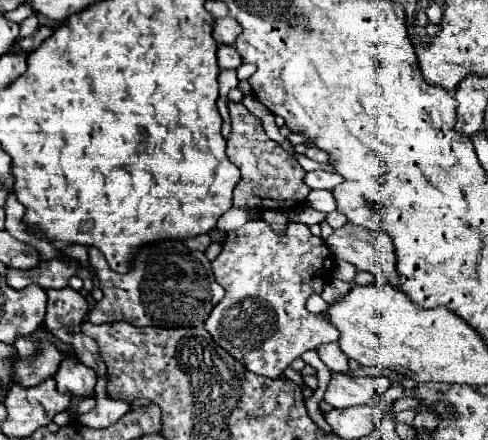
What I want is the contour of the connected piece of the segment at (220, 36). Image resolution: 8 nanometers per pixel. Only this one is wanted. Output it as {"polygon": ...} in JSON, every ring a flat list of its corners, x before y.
{"polygon":[[218,17,218,19,214,19,214,39,216,39,216,43,234,45,240,31,242,29,240,29,238,21,232,19,232,17]]}

